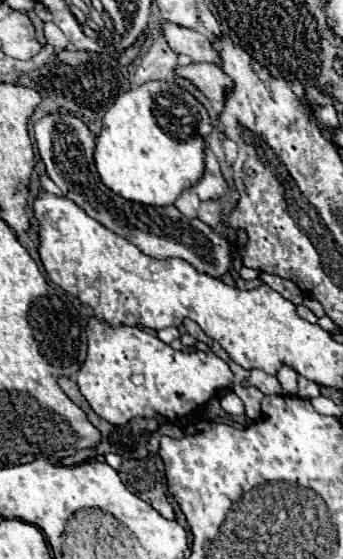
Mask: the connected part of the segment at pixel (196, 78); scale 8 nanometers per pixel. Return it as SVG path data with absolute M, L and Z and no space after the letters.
M191 63L187 67L175 67L175 73L191 81L207 99L223 103L225 89L233 87L233 81L213 63Z

